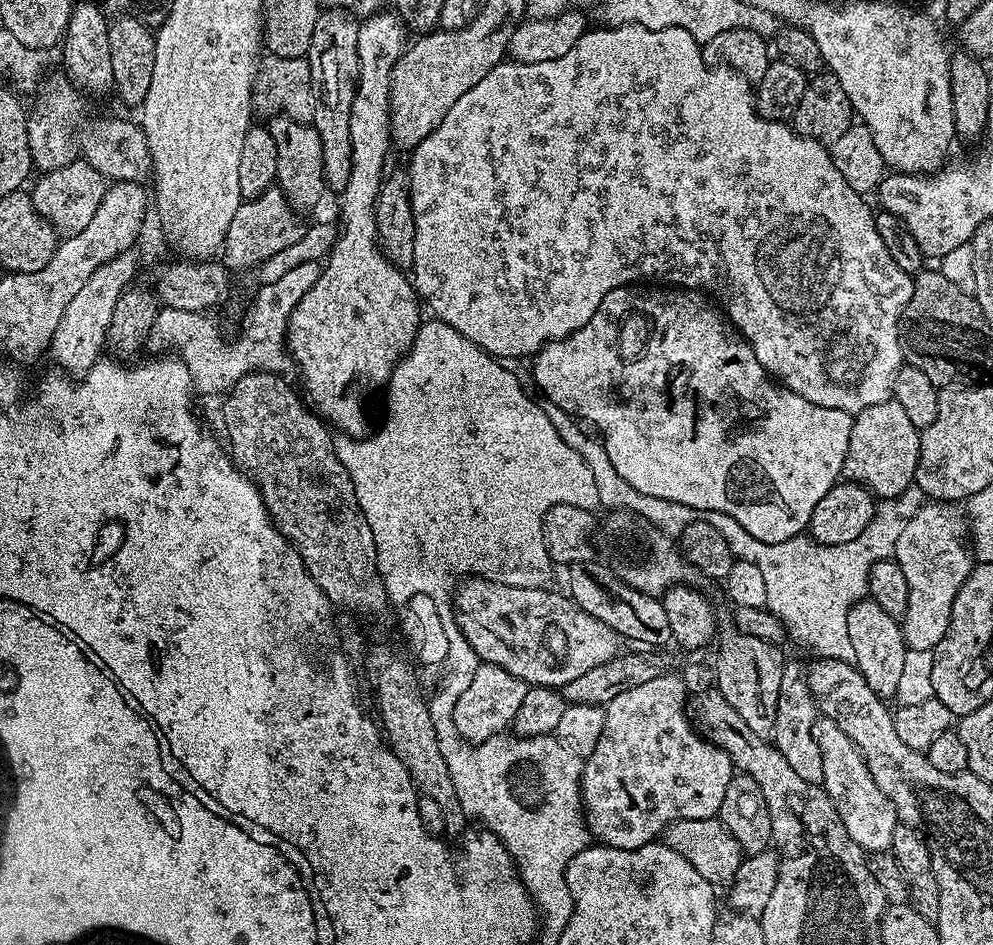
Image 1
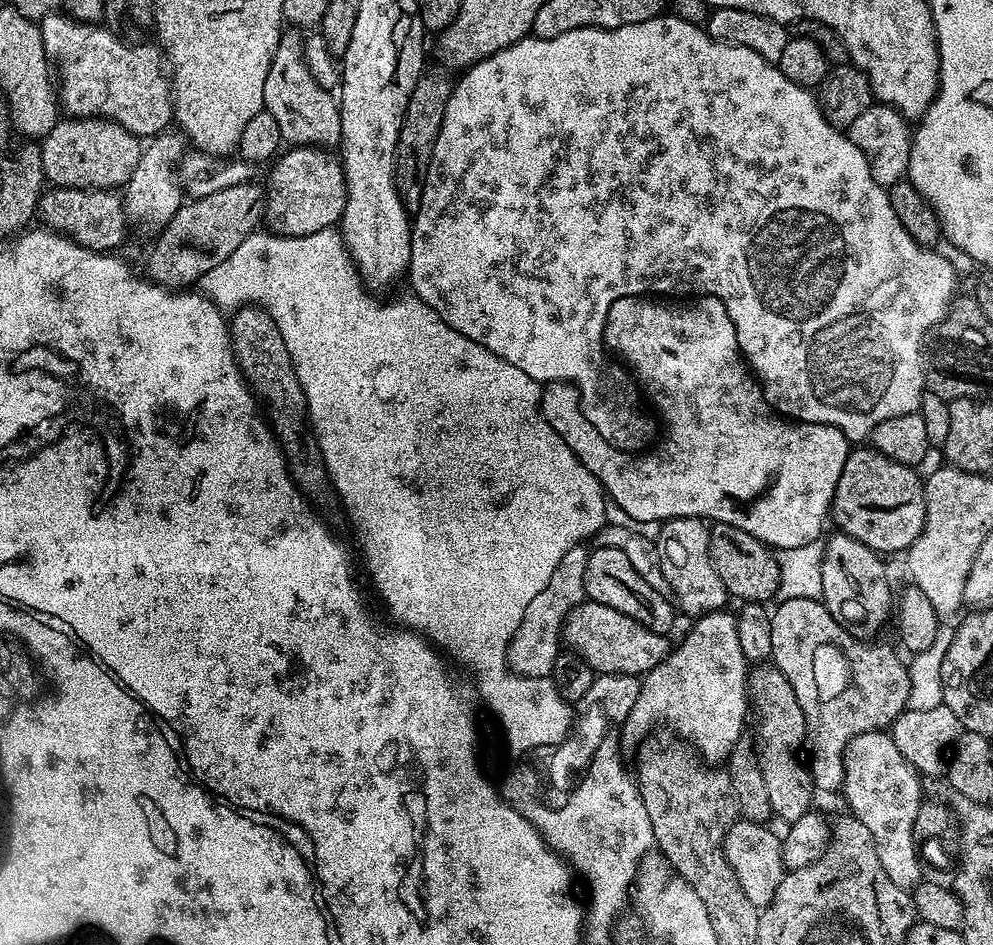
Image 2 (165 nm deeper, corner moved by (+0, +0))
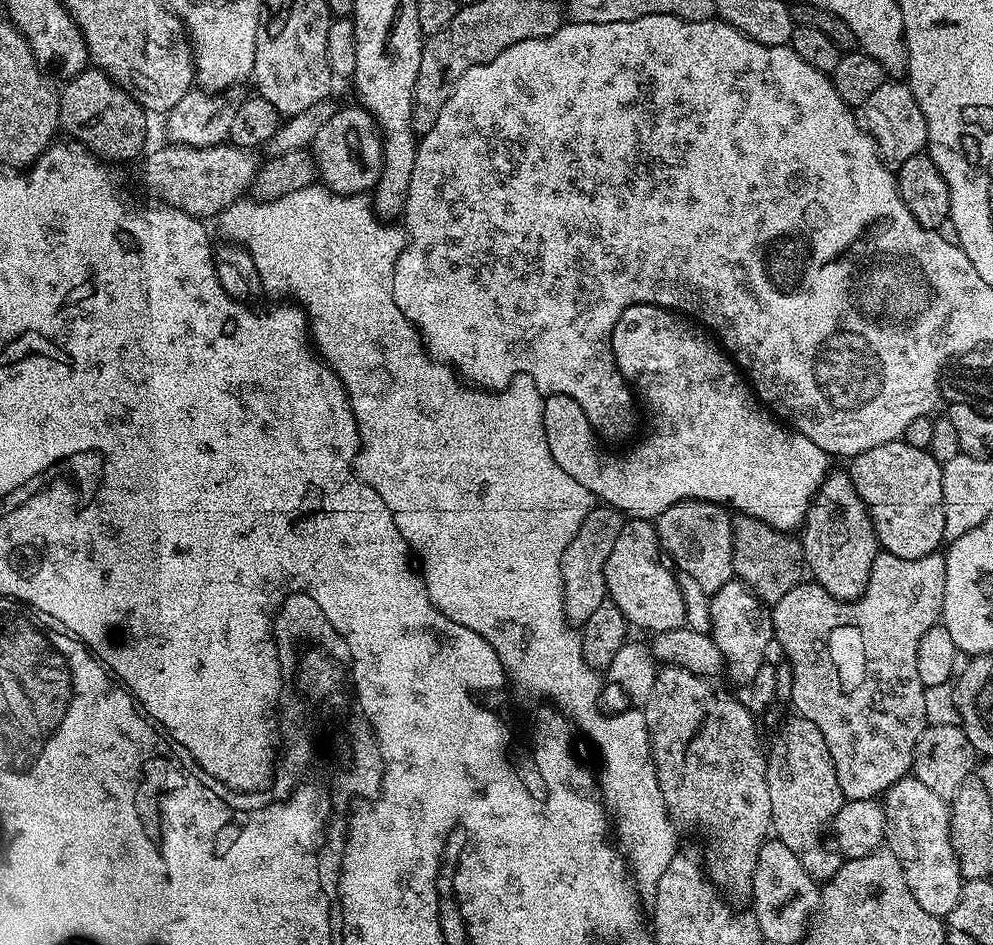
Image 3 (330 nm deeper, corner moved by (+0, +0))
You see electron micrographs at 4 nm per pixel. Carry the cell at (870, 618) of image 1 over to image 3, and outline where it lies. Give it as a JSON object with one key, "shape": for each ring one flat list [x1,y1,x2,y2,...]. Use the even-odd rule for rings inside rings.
{"shape":[[829,471,822,486,812,499,808,513,804,515,802,525,802,543,804,545,804,563,807,571,814,575,815,583,821,584,831,596,839,600,855,600,862,596,868,585,872,563,878,551,876,532,872,529,872,520,868,516,868,507,862,502,858,490,854,490,854,482,849,478,847,471]]}

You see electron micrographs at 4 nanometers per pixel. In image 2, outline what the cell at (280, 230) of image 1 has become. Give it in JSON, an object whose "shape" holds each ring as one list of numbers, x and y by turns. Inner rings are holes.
{"shape":[[292,146,283,151,272,166,266,183,266,224,275,235,318,234,318,230,339,225,348,193,339,155,319,146]]}

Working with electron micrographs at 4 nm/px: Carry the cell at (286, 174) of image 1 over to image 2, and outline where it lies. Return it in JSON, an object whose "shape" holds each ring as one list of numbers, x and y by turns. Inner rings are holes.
{"shape":[[285,31,281,35,280,44,270,62,270,70,266,74,266,86,264,87,264,111,274,114,274,122,278,122,280,138,285,145,319,146,325,150,335,149,339,145,342,134,340,105,337,97,329,89,323,88,310,74,308,61,305,60,304,50,301,47,301,37,296,37,297,33,292,32]]}

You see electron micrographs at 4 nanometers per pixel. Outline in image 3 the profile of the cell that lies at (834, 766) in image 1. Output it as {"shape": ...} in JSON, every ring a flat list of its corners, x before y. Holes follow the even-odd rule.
{"shape":[[909,774,888,789,882,797,886,821,886,844,904,868,906,886,926,914,946,918,954,906,958,906,964,877,960,875,960,857,952,845,949,801,934,790,922,786,915,776]]}

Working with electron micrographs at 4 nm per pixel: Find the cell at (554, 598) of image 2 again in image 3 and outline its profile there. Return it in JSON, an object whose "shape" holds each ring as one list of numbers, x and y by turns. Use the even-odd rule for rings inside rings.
{"shape":[[593,506,590,514,582,522,578,534,566,546,566,554,562,554,562,582,564,583,564,613,573,626,582,626,598,606,608,599,606,590,606,558,610,558,610,550,614,550,614,541,622,530,625,517,616,508]]}

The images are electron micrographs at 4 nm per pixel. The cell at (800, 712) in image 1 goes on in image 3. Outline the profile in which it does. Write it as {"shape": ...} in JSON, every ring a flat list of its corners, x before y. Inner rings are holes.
{"shape":[[883,550,877,551,868,585,862,596,855,600,839,600,815,582,801,582,790,590,782,598,778,598,776,604,771,605,772,631,775,643,780,644,784,651,783,658,793,672,793,696,790,701,791,707,801,716,805,716,818,730,822,730,822,738,826,738,826,746,830,750,830,758,834,758,834,770,838,774,838,786,842,786,842,794,845,801,849,800,874,800,883,797,884,793,893,785,903,780,912,770,914,750,918,746,918,738,924,733,929,722,926,716,924,683,918,678,918,642,922,642,922,634,930,630,934,625,941,623,944,610,944,595,946,594,946,562,944,556,933,554,922,558,898,558,898,554,890,554]]}

